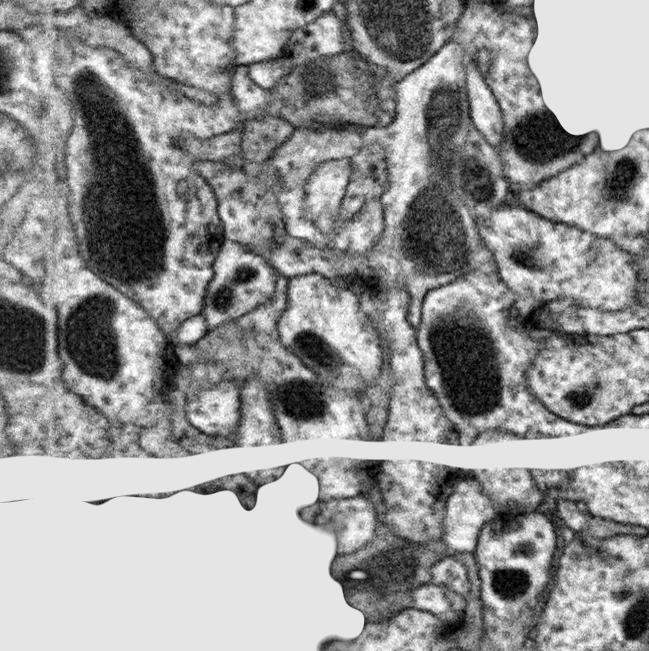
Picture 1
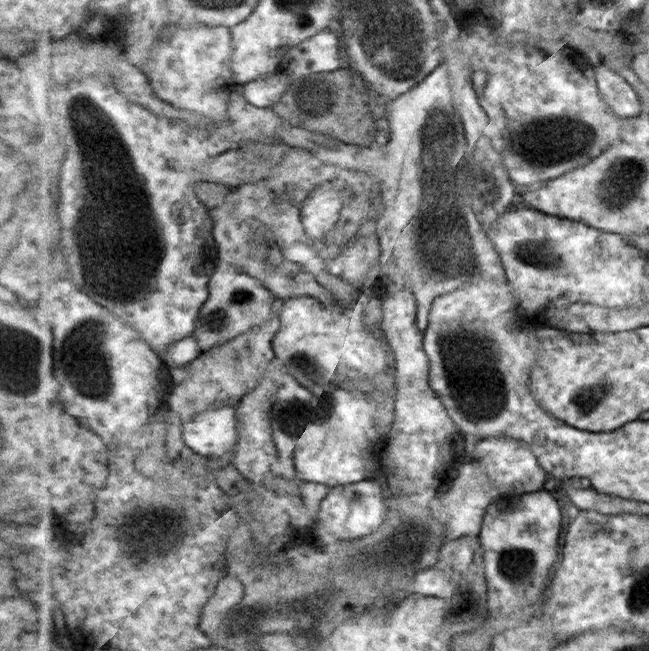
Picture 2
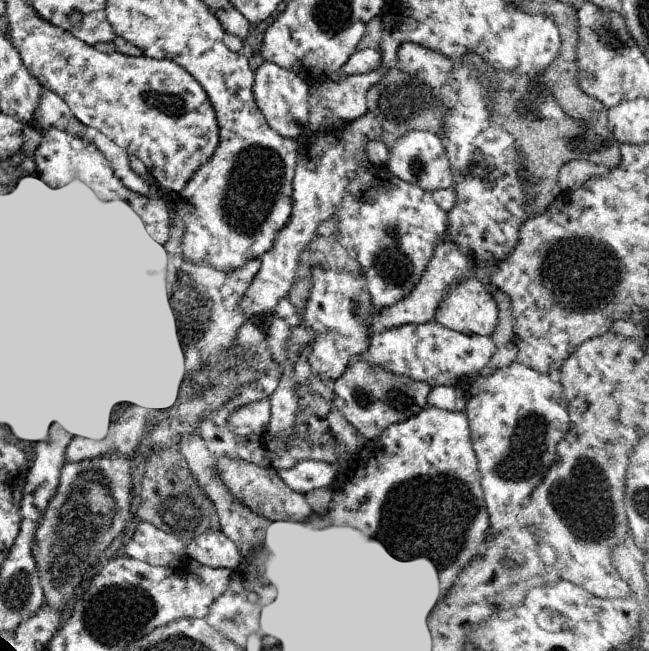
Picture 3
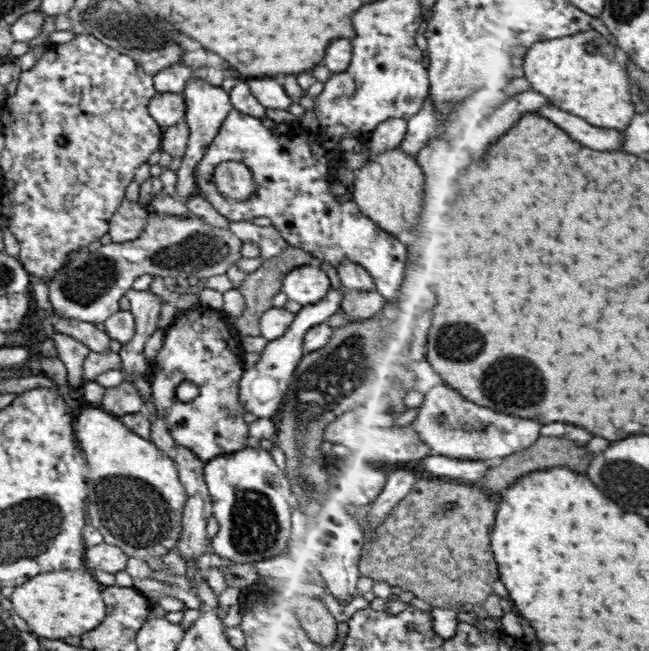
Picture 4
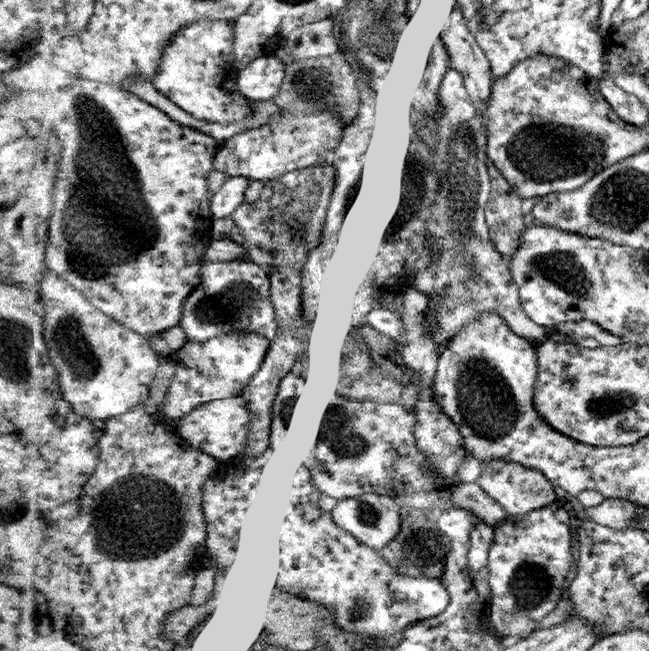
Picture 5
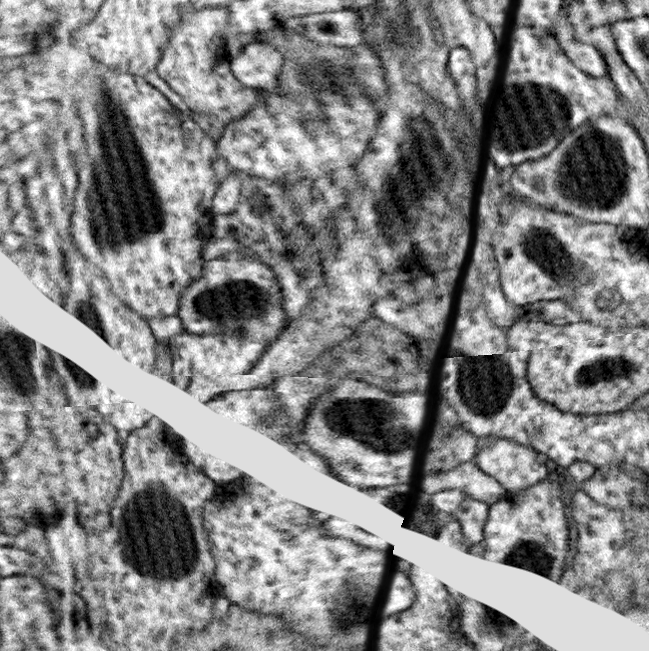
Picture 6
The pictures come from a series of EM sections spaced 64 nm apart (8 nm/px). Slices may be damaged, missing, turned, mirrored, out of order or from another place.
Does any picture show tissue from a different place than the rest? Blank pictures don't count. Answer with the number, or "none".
4

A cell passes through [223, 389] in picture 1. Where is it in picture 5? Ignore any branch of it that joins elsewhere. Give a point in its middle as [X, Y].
[221, 427]

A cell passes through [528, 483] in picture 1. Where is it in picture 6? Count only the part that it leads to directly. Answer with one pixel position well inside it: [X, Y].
[517, 469]

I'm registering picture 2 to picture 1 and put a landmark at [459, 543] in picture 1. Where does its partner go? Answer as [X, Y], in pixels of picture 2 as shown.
[465, 526]

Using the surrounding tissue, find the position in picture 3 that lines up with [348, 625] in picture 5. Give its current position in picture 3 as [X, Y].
[502, 91]

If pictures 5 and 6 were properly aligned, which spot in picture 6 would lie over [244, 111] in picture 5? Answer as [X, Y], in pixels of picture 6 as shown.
[238, 98]

